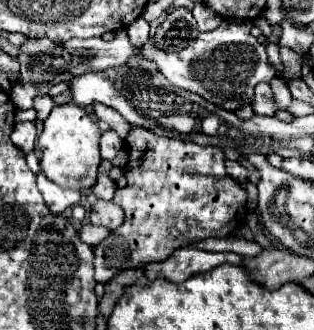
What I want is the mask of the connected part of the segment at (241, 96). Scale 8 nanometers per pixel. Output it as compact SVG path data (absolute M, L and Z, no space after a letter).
M224 19L218 29L200 33L198 39L192 43L190 53L168 53L156 49L154 41L142 47L142 53L152 59L164 77L192 93L198 93L206 101L224 107L226 111L238 111L244 105L252 105L254 101L254 87L260 81L270 81L274 77L274 69L268 67L268 55L262 43L250 35L252 23L244 19Z

